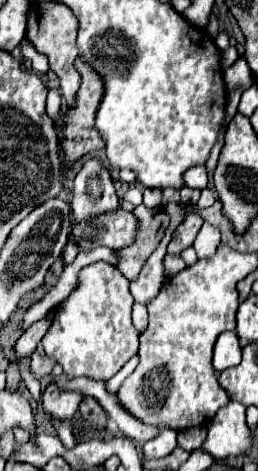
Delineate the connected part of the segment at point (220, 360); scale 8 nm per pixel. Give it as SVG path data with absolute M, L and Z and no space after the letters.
M222 332L216 340L216 346L214 346L214 370L216 372L222 372L230 366L236 366L240 364L242 360L242 354L240 354L240 340L236 336L236 332Z

